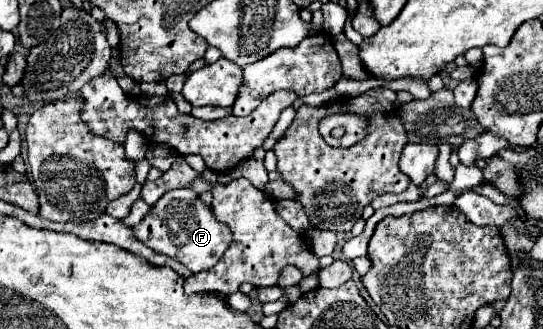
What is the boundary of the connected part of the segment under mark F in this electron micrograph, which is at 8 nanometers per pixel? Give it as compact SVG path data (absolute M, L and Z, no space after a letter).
M172 189L162 195L156 205L148 211L148 215L132 227L136 239L148 245L156 253L164 253L182 265L186 265L192 273L206 271L214 267L232 241L232 233L224 223L218 223L212 209L202 203L202 199L192 189Z

